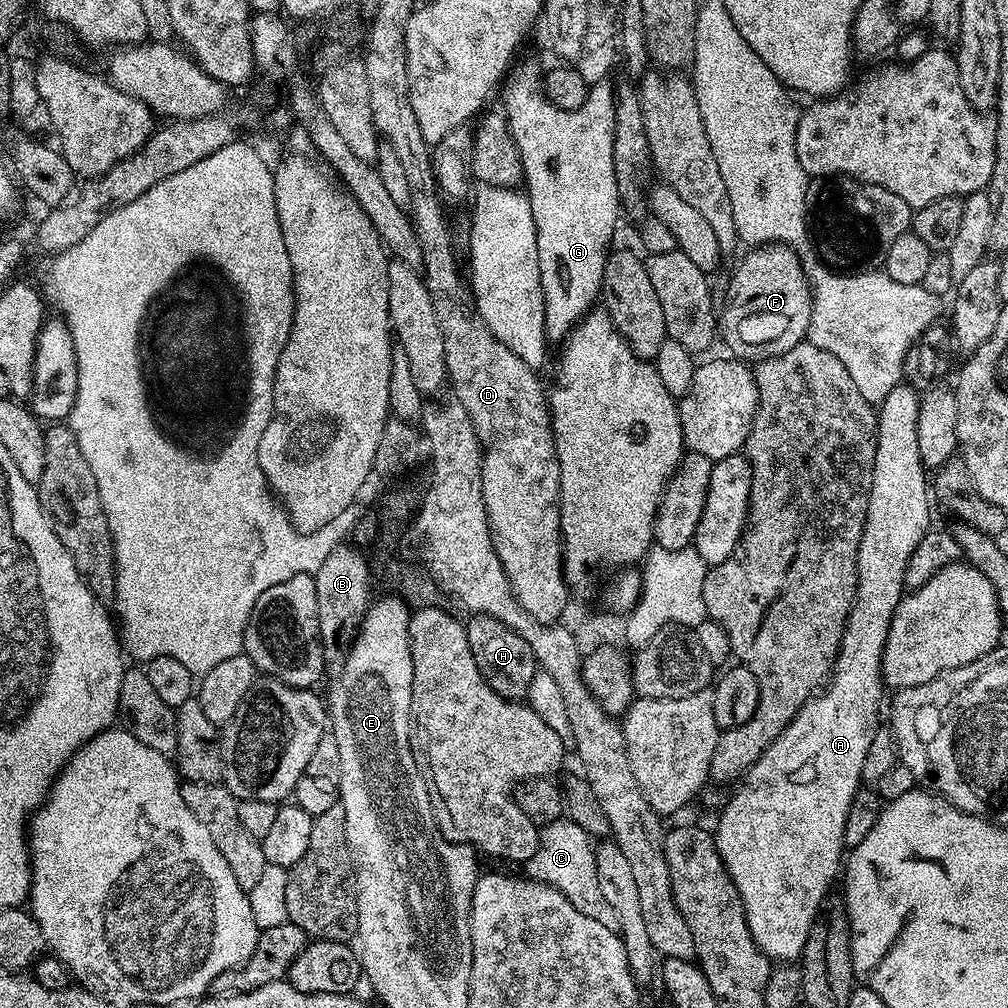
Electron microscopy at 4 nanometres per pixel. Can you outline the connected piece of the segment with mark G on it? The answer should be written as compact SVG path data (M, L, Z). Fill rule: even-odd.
M532 64L515 69L512 85L504 94L502 115L508 124L508 133L520 152L520 165L524 171L523 187L534 214L536 241L538 242L538 270L544 295L544 335L549 341L560 342L593 311L592 304L601 299L604 287L604 263L613 247L616 215L621 215L618 182L612 162L611 138L616 127L617 97L612 97L608 82L589 87L588 97L578 110L564 112L544 97L542 72Z

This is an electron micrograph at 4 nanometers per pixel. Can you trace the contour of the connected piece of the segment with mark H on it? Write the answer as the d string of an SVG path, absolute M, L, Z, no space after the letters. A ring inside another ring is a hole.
M477 612L468 618L466 638L470 642L470 650L474 654L474 662L482 678L486 678L489 686L507 700L523 701L527 697L530 682L538 670L532 647L528 645L526 638L522 638L522 634L518 634L506 622L500 622L490 614Z

